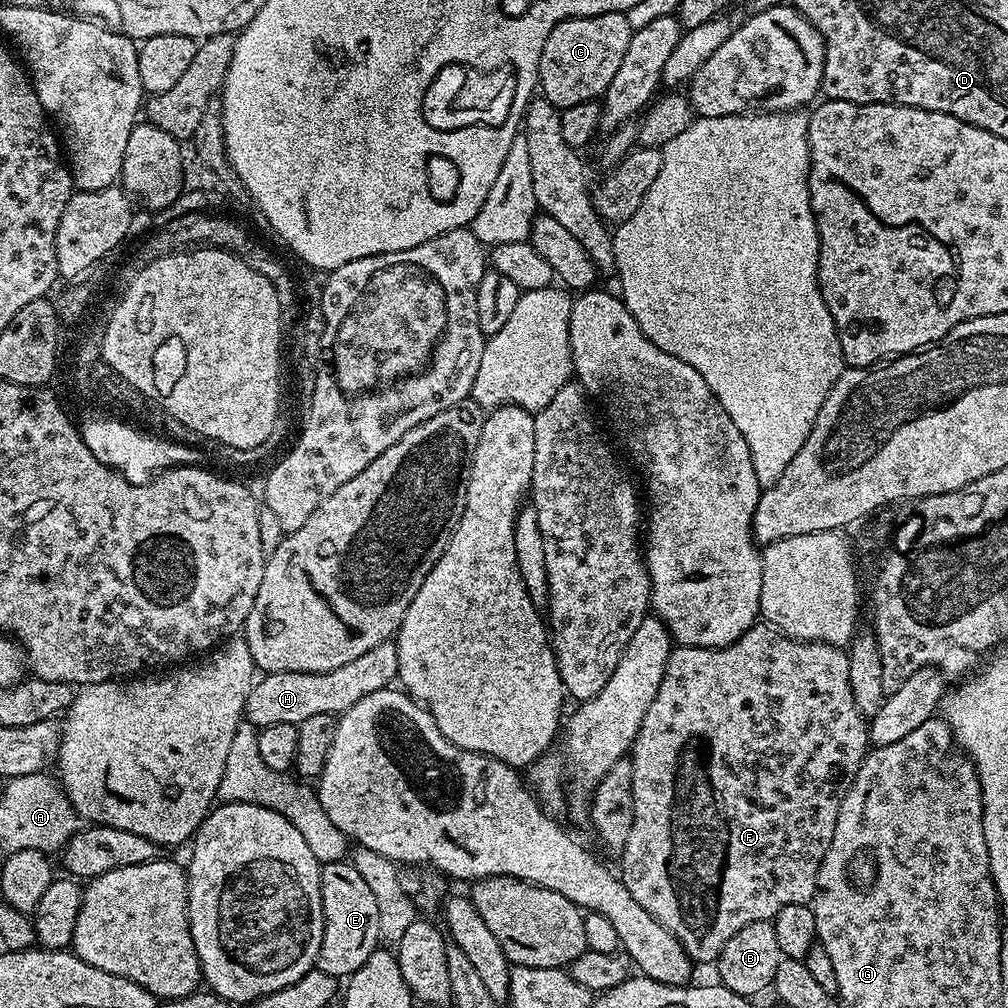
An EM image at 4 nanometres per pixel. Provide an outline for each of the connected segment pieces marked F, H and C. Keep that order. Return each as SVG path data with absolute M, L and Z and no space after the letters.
M767 622L753 624L724 648L673 647L630 753L634 818L630 838L626 838L626 846L618 856L624 867L622 879L630 898L634 898L646 914L662 922L662 926L682 942L688 956L697 965L711 965L720 957L722 946L744 924L771 920L782 906L808 904L815 897L818 870L832 840L838 810L869 751L868 727L865 717L854 706L854 694L850 694L850 662L843 647L816 640L793 639Z
M385 642L332 672L269 672L261 675L252 685L246 709L247 723L261 729L275 724L298 726L306 722L310 714L336 716L354 706L358 698L366 698L366 694L374 694L374 690L389 687L397 679L397 670L396 645Z
M623 12L579 16L558 22L558 26L546 38L546 46L542 50L540 59L538 88L543 99L561 110L599 101L610 86L611 80L614 79L614 74L618 74L618 66L622 66L622 58L626 58L626 50L630 47L633 31L627 15Z

